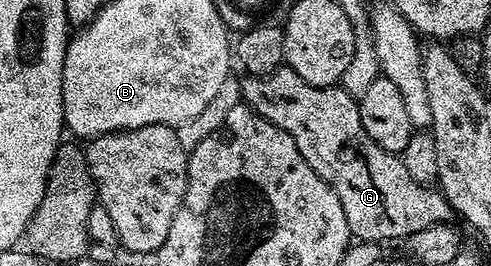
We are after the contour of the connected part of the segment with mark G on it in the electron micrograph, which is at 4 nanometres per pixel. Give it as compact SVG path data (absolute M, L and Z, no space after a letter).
M288 65L279 66L268 74L248 74L240 86L243 105L250 107L258 116L262 116L270 124L282 128L292 137L298 152L318 172L318 176L338 196L342 204L342 212L346 212L348 233L353 239L361 242L390 243L391 238L407 240L412 234L421 232L434 225L451 223L454 218L452 205L444 199L439 189L431 185L416 182L414 176L406 170L403 157L383 150L362 126L360 103L348 95L339 85L315 86Z

